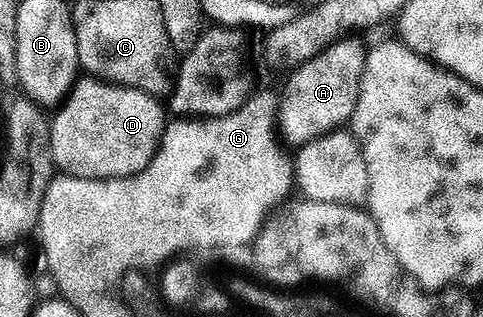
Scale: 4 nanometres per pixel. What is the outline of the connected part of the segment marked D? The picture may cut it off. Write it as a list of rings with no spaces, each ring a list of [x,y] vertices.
[[[92,75],[82,76],[49,123],[54,166],[62,174],[91,179],[126,177],[143,171],[151,163],[167,124],[161,105],[149,93],[106,83]]]

